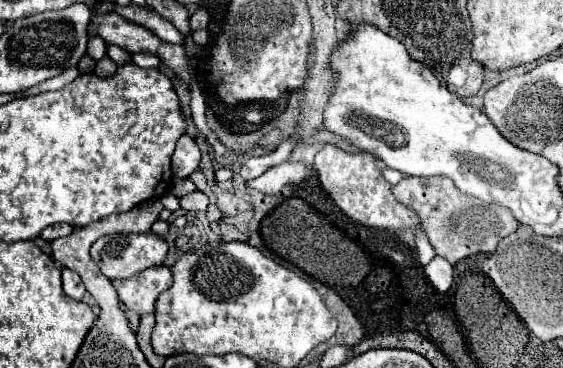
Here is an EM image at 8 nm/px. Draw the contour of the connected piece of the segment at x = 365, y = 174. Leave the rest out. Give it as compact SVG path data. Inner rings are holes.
M325 144L313 162L321 188L331 196L331 200L357 224L371 226L371 228L389 228L389 230L411 230L415 234L415 244L419 252L421 266L427 266L435 250L429 246L427 234L421 230L421 222L417 218L415 210L409 210L407 206L399 204L397 198L393 198L391 184L383 178L383 168L379 166L379 160L365 152L345 152L337 144Z

